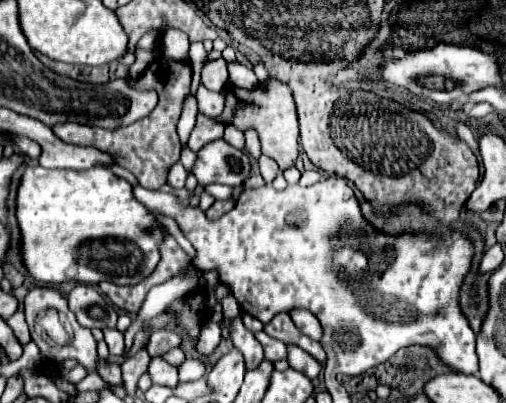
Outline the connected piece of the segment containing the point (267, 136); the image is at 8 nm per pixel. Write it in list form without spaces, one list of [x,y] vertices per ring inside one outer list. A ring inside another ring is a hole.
[[[269,79],[267,87],[259,87],[255,91],[247,91],[245,97],[241,97],[241,89],[233,89],[233,95],[237,97],[235,107],[225,107],[225,113],[217,119],[219,123],[231,123],[245,131],[247,127],[257,129],[259,139],[261,139],[261,149],[265,155],[273,157],[281,169],[287,169],[295,163],[299,157],[297,141],[299,141],[299,127],[297,127],[297,113],[295,113],[295,103],[291,97],[291,91],[287,85]]]

